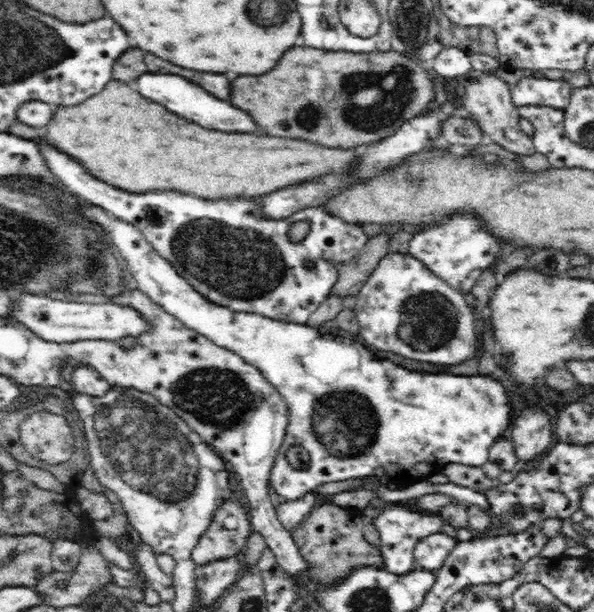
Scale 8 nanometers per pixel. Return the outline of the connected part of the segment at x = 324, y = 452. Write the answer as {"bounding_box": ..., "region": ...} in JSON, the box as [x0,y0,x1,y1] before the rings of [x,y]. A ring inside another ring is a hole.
{"bounding_box":[78,203,512,500],"region":[[[82,203],[80,209],[78,209],[80,217],[88,219],[90,223],[96,223],[98,227],[102,227],[104,231],[108,231],[112,235],[112,241],[114,241],[114,249],[118,249],[116,255],[120,255],[126,263],[126,269],[128,269],[128,275],[132,286],[135,289],[140,290],[144,295],[148,296],[153,303],[158,304],[161,308],[164,308],[168,313],[171,313],[176,319],[179,319],[184,325],[190,329],[197,331],[198,333],[205,335],[208,339],[211,339],[214,344],[219,347],[232,350],[238,356],[242,357],[248,364],[259,369],[262,376],[280,393],[280,396],[284,398],[284,402],[287,405],[288,411],[288,426],[285,430],[285,437],[282,445],[278,449],[276,455],[276,461],[272,466],[272,471],[269,475],[269,484],[276,490],[276,493],[285,500],[298,500],[305,497],[309,492],[312,492],[317,486],[324,483],[348,481],[352,477],[377,477],[378,480],[384,480],[385,477],[390,477],[389,481],[398,483],[415,482],[419,479],[428,477],[434,471],[439,471],[446,464],[462,464],[472,467],[480,467],[484,465],[486,461],[489,461],[488,451],[492,447],[493,443],[496,443],[496,439],[506,434],[509,423],[509,414],[512,413],[512,409],[508,406],[508,391],[504,390],[504,387],[500,384],[500,381],[492,381],[488,377],[458,377],[458,375],[446,375],[446,373],[440,373],[440,375],[430,375],[430,373],[414,373],[414,371],[408,371],[408,369],[402,369],[400,365],[393,363],[392,359],[380,359],[372,353],[371,348],[366,347],[363,342],[357,336],[345,336],[341,337],[333,336],[332,334],[321,335],[318,332],[317,327],[308,326],[308,324],[289,324],[280,320],[273,320],[269,317],[261,316],[257,313],[244,313],[237,312],[228,307],[218,305],[213,301],[210,301],[206,296],[198,293],[187,278],[180,277],[179,272],[175,269],[168,260],[164,259],[153,247],[148,245],[148,241],[144,237],[141,231],[138,231],[134,225],[128,225],[124,221],[118,221],[118,219],[112,219],[108,217],[108,213],[102,209],[102,207],[96,207],[96,205],[90,205],[90,203]],[[302,445],[309,453],[309,466],[307,470],[300,470],[292,467],[288,460],[286,460],[286,452],[290,449],[290,446]]]}

